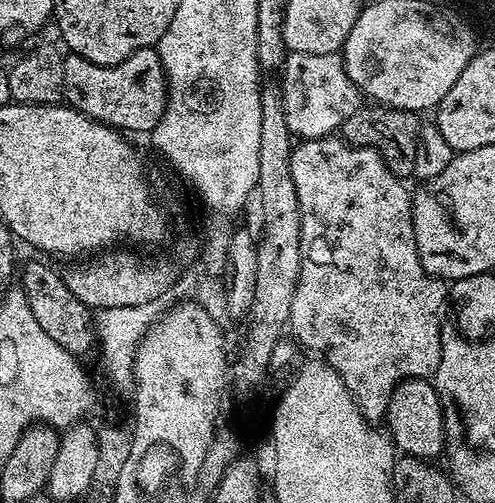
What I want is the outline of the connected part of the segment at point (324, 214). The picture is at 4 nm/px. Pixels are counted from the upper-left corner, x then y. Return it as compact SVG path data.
M340 136L309 138L301 141L293 149L290 172L294 180L294 192L298 192L300 247L302 248L300 279L298 288L294 292L294 304L290 304L290 316L288 317L291 337L304 350L317 350L318 353L324 354L325 360L332 365L329 367L346 384L346 388L352 394L353 400L356 401L366 421L373 424L383 423L388 413L390 396L399 382L405 382L408 378L431 379L435 375L438 364L442 360L440 327L442 315L446 310L449 287L441 279L432 277L422 268L412 223L412 194L404 187L407 185L392 174L390 168L386 168L386 164L376 152L364 146L349 146Z

